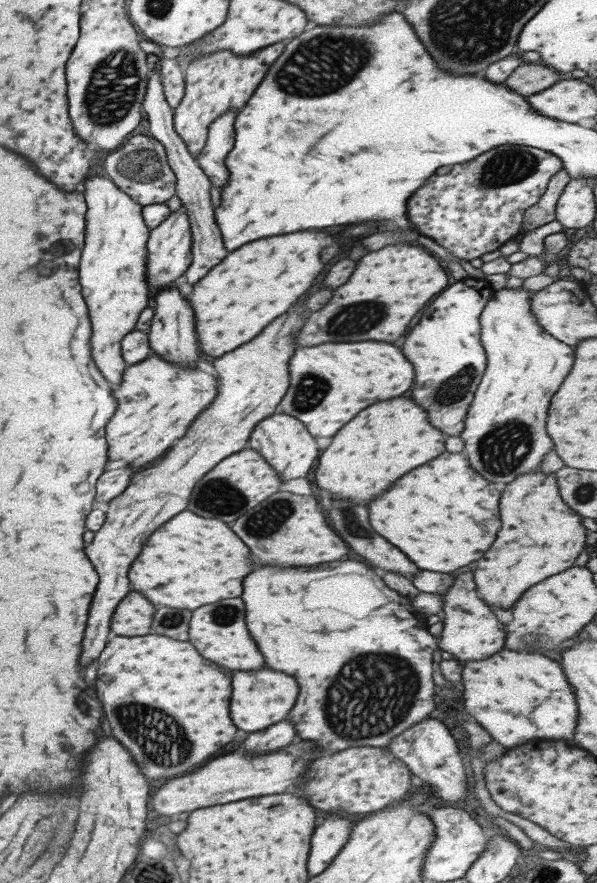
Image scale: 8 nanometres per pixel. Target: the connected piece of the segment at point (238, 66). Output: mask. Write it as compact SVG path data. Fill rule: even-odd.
M286 40L269 44L247 56L235 56L229 50L217 50L213 54L197 56L183 69L184 94L172 112L172 125L185 143L187 152L195 159L201 152L207 136L207 126L227 110L239 111L249 100L255 87L273 61L288 43Z

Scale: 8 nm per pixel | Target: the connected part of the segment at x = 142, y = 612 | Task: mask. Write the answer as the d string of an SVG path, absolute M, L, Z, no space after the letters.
M129 592L117 604L109 630L117 636L145 636L153 618L153 606L137 592Z

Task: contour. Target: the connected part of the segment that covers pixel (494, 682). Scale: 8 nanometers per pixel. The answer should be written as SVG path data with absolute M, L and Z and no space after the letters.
M502 647L499 652L495 652L495 656L489 656L487 660L465 662L461 665L464 712L494 741L511 749L529 740L549 739L567 742L569 738L573 739L577 726L577 702L563 670L559 668L557 658L553 662L541 654L509 652L507 648Z

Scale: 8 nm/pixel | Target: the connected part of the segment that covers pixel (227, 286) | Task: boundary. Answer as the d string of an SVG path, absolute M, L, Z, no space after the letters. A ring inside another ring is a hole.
M293 232L293 234L285 234L285 236L273 236L269 240L255 240L253 244L243 244L241 248L229 252L201 280L197 280L191 288L191 292L185 296L193 310L199 350L205 352L205 356L217 359L225 352L231 352L239 344L257 336L263 326L267 326L275 316L283 314L311 286L313 278L321 272L321 264L325 266L333 258L337 248L339 248L337 240L329 234Z

